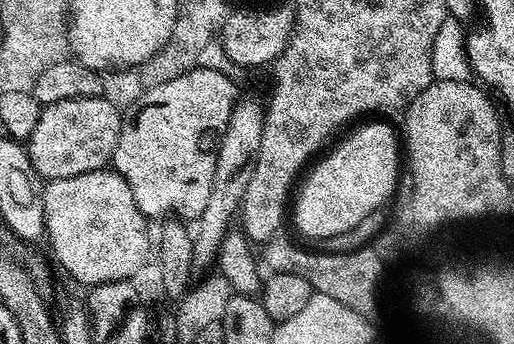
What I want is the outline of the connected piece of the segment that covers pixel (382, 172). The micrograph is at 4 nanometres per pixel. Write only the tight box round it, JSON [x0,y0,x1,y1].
[291,123,402,241]

